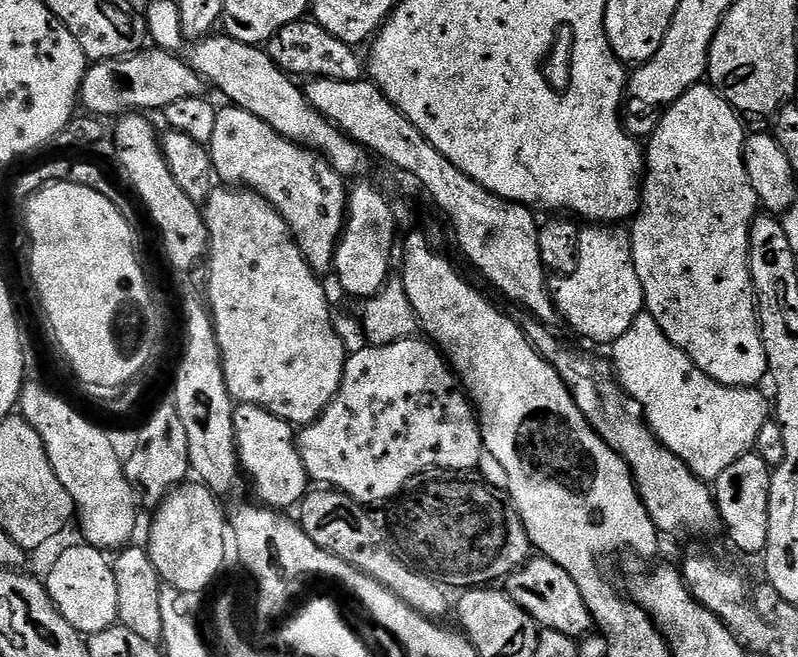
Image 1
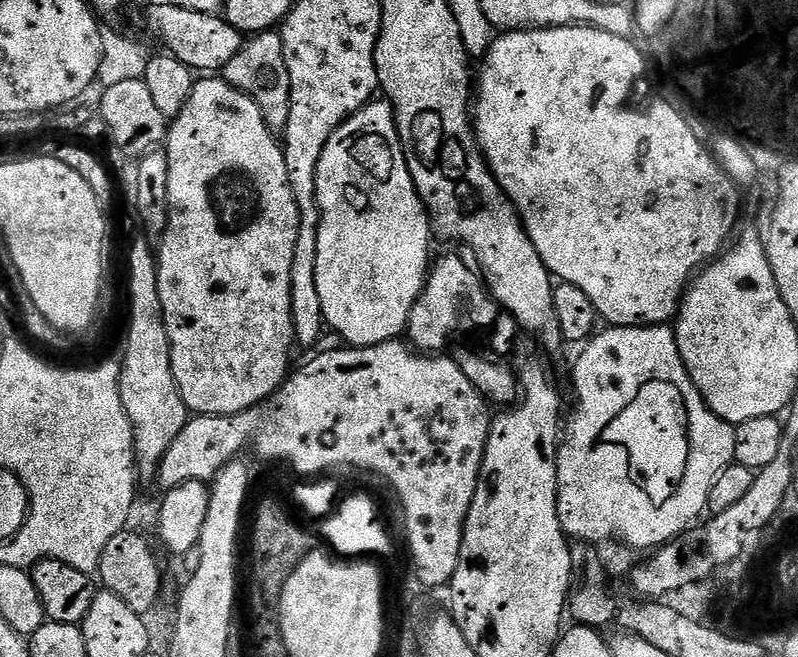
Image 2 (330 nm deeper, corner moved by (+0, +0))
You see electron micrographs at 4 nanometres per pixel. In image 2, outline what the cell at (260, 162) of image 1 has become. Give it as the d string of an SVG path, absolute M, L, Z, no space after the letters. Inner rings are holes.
M279 31L249 35L238 54L226 62L222 78L253 100L258 110L262 110L262 118L273 134L283 133L284 127L290 122L290 70L286 70L286 54L282 50Z

